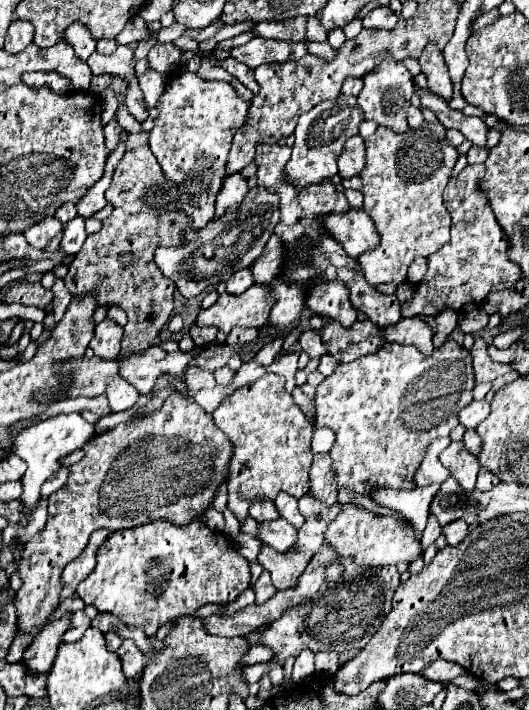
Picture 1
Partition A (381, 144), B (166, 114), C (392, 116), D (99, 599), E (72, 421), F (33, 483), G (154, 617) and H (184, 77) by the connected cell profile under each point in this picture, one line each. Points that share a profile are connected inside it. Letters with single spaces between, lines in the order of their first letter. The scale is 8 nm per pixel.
A
B H
C
D G
E F

